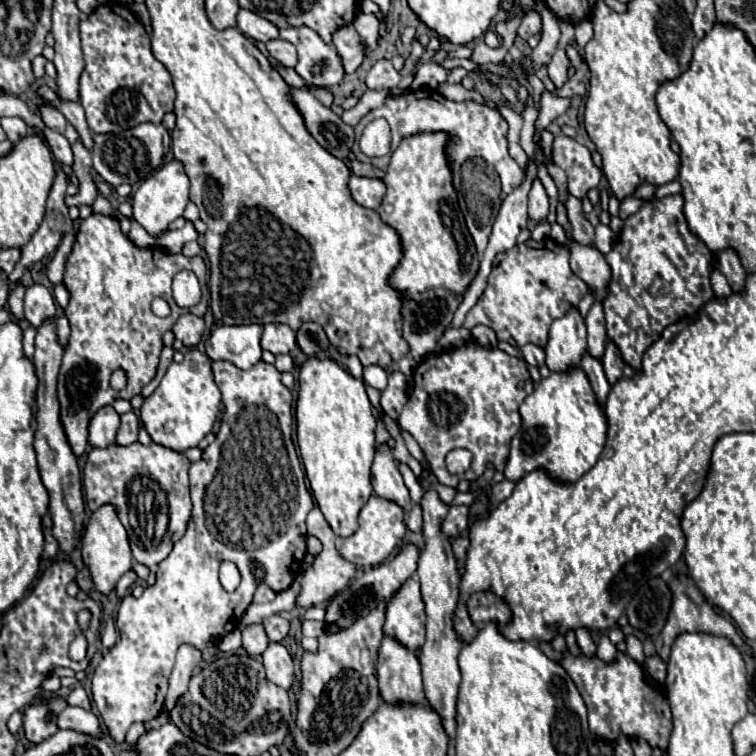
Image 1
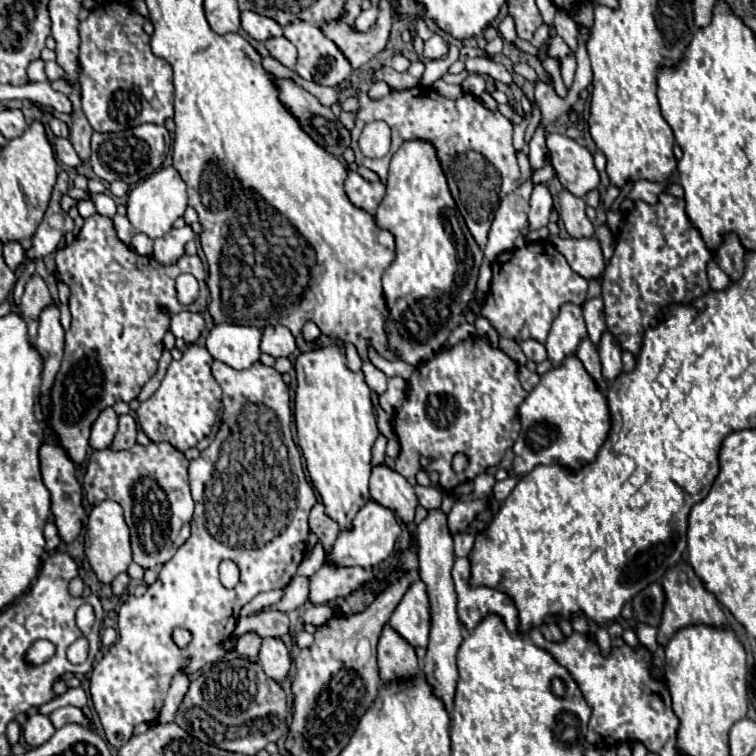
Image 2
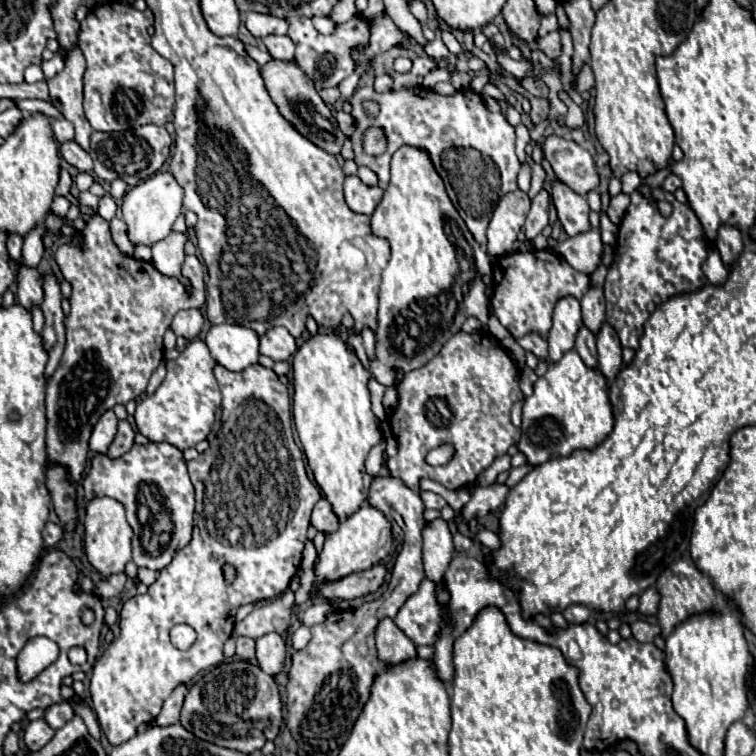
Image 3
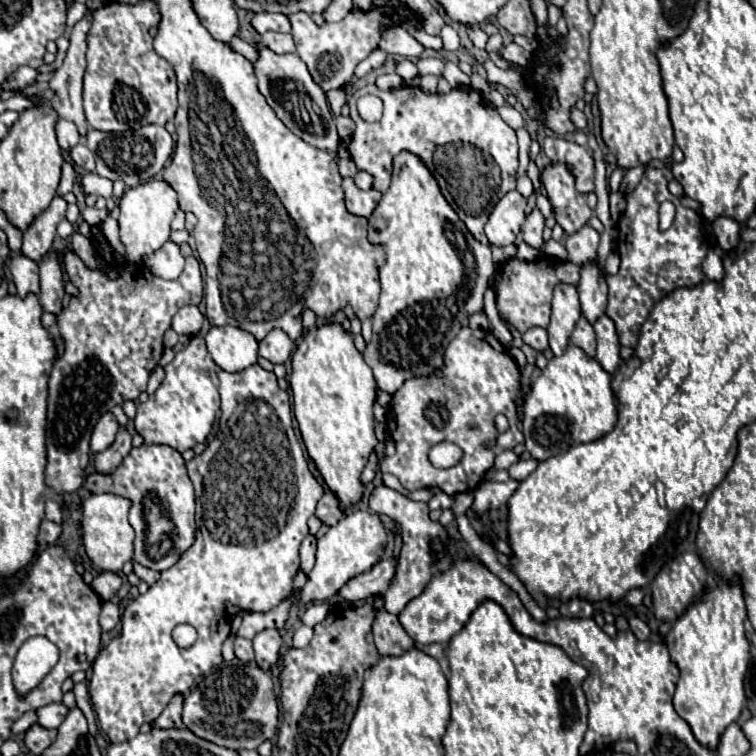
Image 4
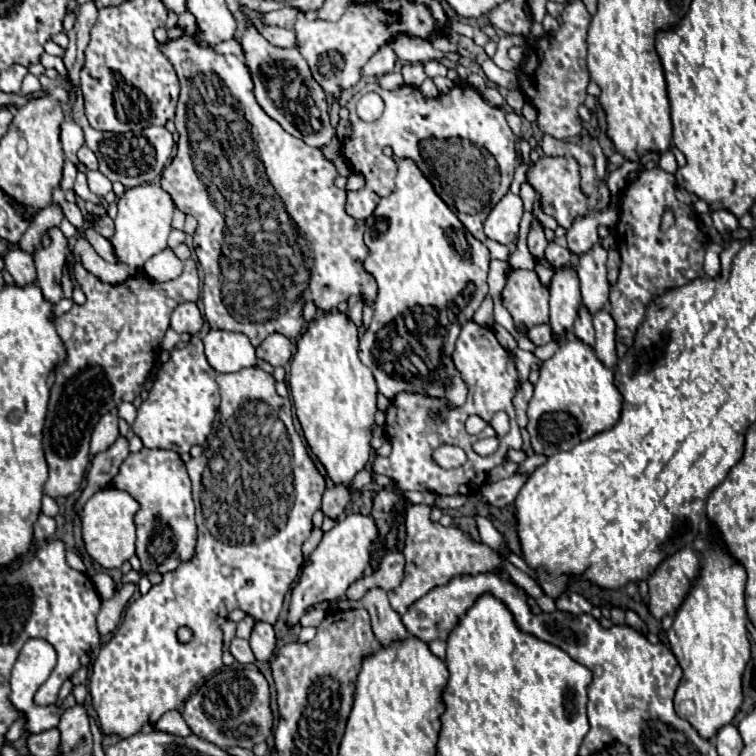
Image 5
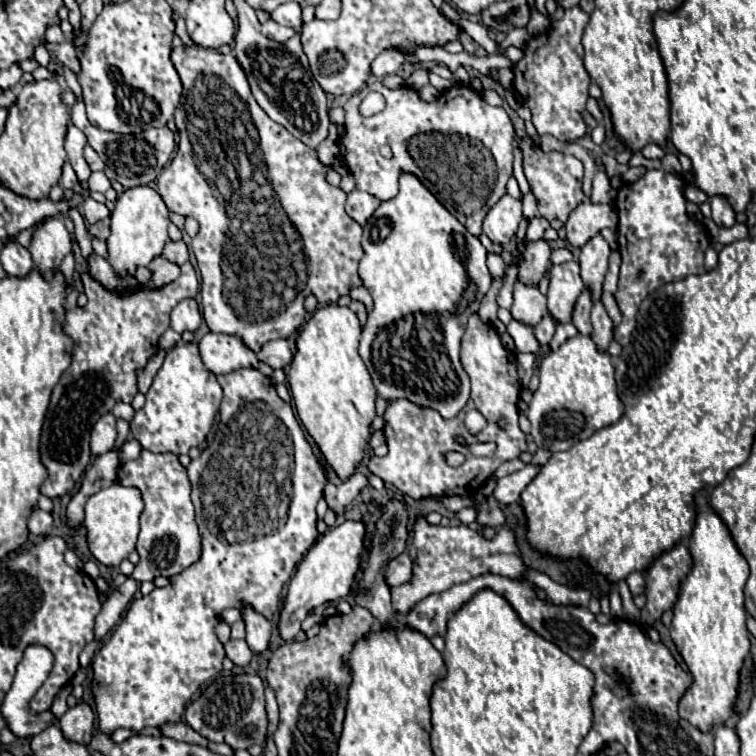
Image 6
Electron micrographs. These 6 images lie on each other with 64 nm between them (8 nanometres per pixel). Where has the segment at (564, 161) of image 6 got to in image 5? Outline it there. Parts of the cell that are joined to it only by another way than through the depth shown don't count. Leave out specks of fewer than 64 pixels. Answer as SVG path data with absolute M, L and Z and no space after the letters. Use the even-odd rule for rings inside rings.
M542 158L536 164L530 166L528 182L542 194L542 210L558 220L562 228L570 228L576 218L582 218L588 214L586 196L580 192L580 172L578 164L572 158Z

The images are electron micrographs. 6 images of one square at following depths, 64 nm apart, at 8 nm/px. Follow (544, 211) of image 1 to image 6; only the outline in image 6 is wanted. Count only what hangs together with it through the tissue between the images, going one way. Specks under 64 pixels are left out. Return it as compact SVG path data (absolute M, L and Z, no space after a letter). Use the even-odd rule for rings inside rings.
M542 238L542 240L534 240L526 244L526 254L524 254L524 264L520 266L520 280L524 280L524 284L538 284L546 272L546 268L550 266L550 244Z

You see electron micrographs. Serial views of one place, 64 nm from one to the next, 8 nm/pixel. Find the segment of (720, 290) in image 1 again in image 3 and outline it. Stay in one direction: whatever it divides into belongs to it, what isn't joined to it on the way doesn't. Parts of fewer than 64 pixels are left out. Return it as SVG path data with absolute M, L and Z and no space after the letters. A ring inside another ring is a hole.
M712 250L708 254L708 260L704 262L704 274L706 274L708 282L714 284L714 286L722 286L724 280L728 278L728 270L726 270L726 266L720 260L718 250Z

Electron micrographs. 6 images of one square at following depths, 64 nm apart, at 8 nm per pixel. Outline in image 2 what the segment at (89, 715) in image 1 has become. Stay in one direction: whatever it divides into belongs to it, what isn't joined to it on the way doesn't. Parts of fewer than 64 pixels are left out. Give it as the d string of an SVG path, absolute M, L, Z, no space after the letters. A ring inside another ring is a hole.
M64 706L64 708L58 708L50 714L50 720L54 724L54 728L62 728L66 724L80 724L84 728L90 726L90 718L76 706Z

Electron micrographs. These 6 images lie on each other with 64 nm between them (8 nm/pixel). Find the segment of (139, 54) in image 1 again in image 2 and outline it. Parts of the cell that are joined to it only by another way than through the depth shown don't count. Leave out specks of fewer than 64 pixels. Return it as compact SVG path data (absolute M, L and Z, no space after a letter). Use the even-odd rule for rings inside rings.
M108 2L98 4L86 20L80 22L80 66L82 66L82 80L80 84L80 98L82 98L82 112L88 118L90 126L96 132L120 132L124 128L134 128L144 122L164 124L166 118L174 116L174 84L172 84L172 68L166 60L160 60L150 50L150 36L144 32L144 22L138 12L122 2Z

